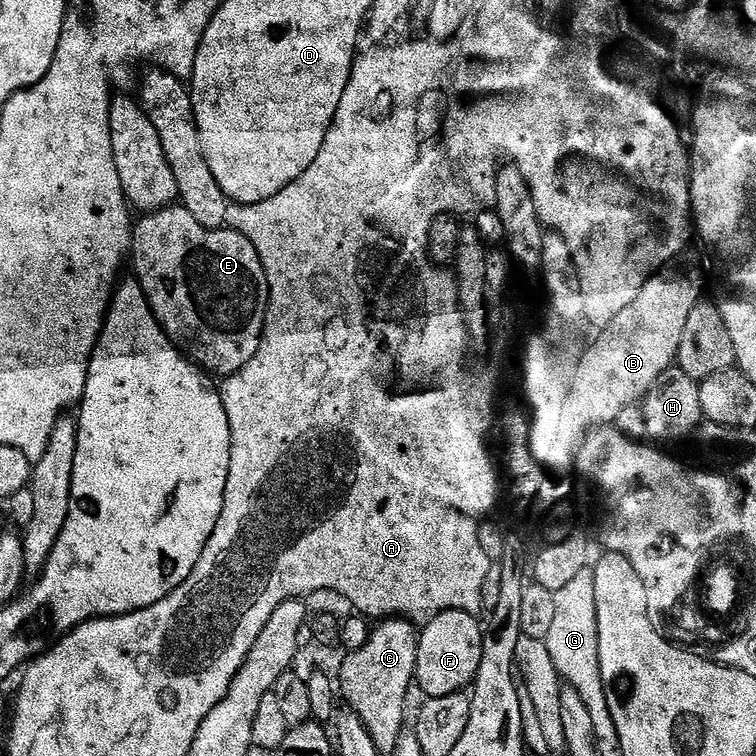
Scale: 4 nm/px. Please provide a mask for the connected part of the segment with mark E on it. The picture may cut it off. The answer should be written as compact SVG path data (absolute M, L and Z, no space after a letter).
M169 206L158 209L155 212L141 215L139 219L141 220L137 224L135 221L130 232L130 268L132 264L133 270L136 271L133 272L134 278L142 286L144 296L148 300L148 305L154 314L156 323L168 335L169 340L197 368L205 373L213 372L214 375L220 376L219 378L233 376L235 372L242 370L242 366L246 366L246 362L250 362L250 358L254 358L254 354L260 345L260 336L264 333L264 311L268 309L268 294L266 291L268 283L266 282L262 262L256 259L254 246L240 232L234 232L227 226L215 230L204 228L198 222L194 222L194 218L182 206Z

